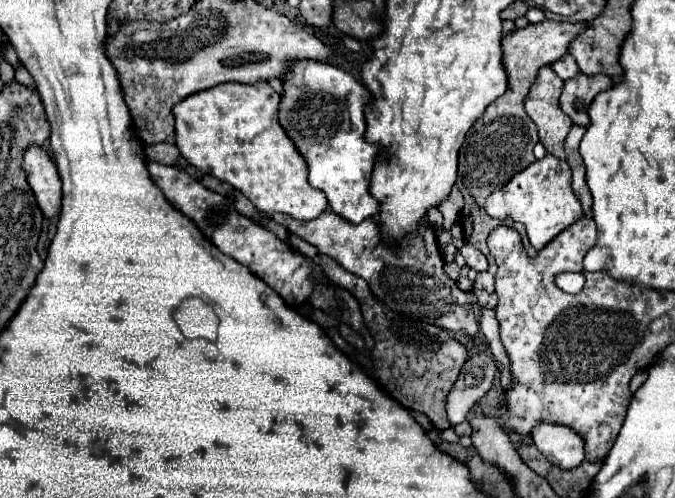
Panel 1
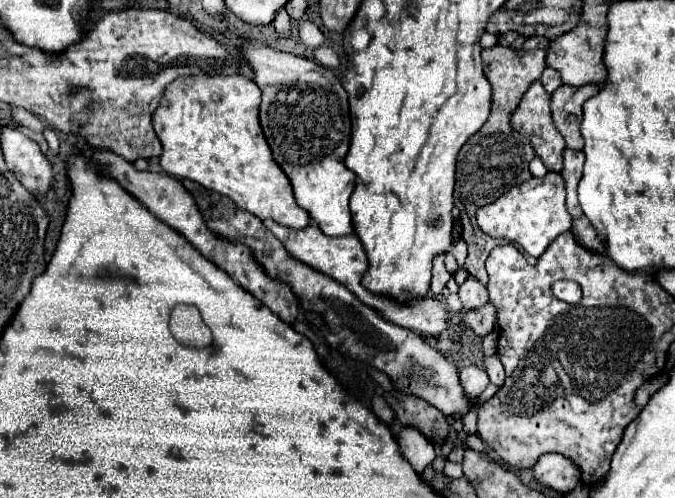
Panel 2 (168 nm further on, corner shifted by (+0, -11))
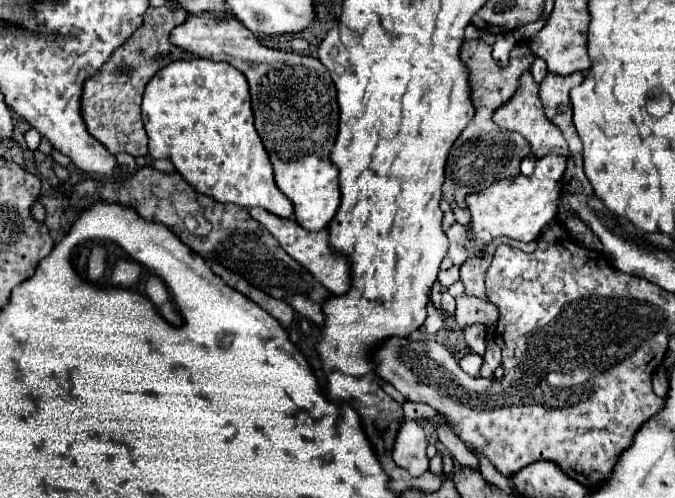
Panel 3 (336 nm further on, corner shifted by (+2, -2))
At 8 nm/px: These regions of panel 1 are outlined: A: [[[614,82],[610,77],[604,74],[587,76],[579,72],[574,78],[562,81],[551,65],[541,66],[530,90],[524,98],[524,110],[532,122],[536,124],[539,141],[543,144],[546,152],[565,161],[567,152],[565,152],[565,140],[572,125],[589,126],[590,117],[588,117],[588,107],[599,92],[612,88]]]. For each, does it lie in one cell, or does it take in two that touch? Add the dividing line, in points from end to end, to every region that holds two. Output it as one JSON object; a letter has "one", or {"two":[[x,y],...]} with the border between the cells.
{"A":{"two":[[564,81],[559,93],[558,103],[559,107],[573,124]]}}

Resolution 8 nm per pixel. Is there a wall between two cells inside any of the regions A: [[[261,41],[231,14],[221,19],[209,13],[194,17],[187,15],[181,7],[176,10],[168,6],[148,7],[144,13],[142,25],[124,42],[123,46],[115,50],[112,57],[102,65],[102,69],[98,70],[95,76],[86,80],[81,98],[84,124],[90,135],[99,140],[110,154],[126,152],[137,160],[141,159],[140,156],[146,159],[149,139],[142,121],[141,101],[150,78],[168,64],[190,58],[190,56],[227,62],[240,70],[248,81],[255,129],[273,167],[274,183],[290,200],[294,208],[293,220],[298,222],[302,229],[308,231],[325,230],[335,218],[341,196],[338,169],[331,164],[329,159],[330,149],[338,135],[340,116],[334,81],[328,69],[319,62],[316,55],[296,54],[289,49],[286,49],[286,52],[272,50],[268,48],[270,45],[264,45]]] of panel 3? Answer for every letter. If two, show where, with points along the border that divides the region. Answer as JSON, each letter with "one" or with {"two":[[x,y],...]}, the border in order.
{"A":{"two":[[187,15],[169,33],[168,38],[174,45],[190,55]]}}

